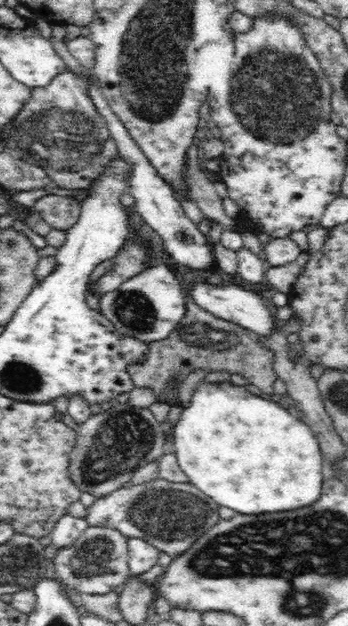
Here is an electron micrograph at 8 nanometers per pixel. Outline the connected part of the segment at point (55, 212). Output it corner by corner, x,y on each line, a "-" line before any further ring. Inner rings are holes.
48,193
35,200
33,211
44,220
50,228
68,231
81,216
79,198

